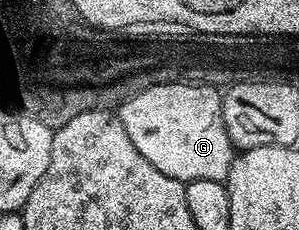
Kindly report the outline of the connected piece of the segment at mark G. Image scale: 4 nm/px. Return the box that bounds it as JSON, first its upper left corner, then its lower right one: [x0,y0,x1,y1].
[119,84,235,181]

